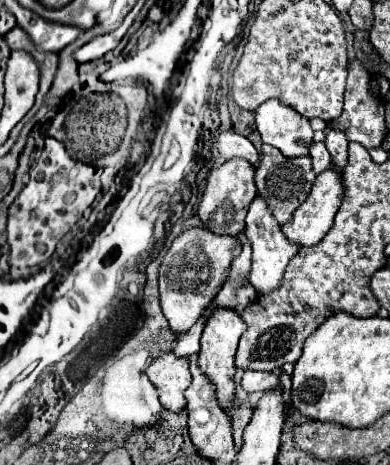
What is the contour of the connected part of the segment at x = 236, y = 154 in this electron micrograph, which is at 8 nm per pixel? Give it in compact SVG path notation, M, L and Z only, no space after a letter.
M221 132L219 134L219 140L217 140L217 148L219 148L219 154L225 158L225 160L231 160L231 158L243 158L251 164L255 164L259 160L259 154L255 150L255 146L241 134L235 134L235 132Z

